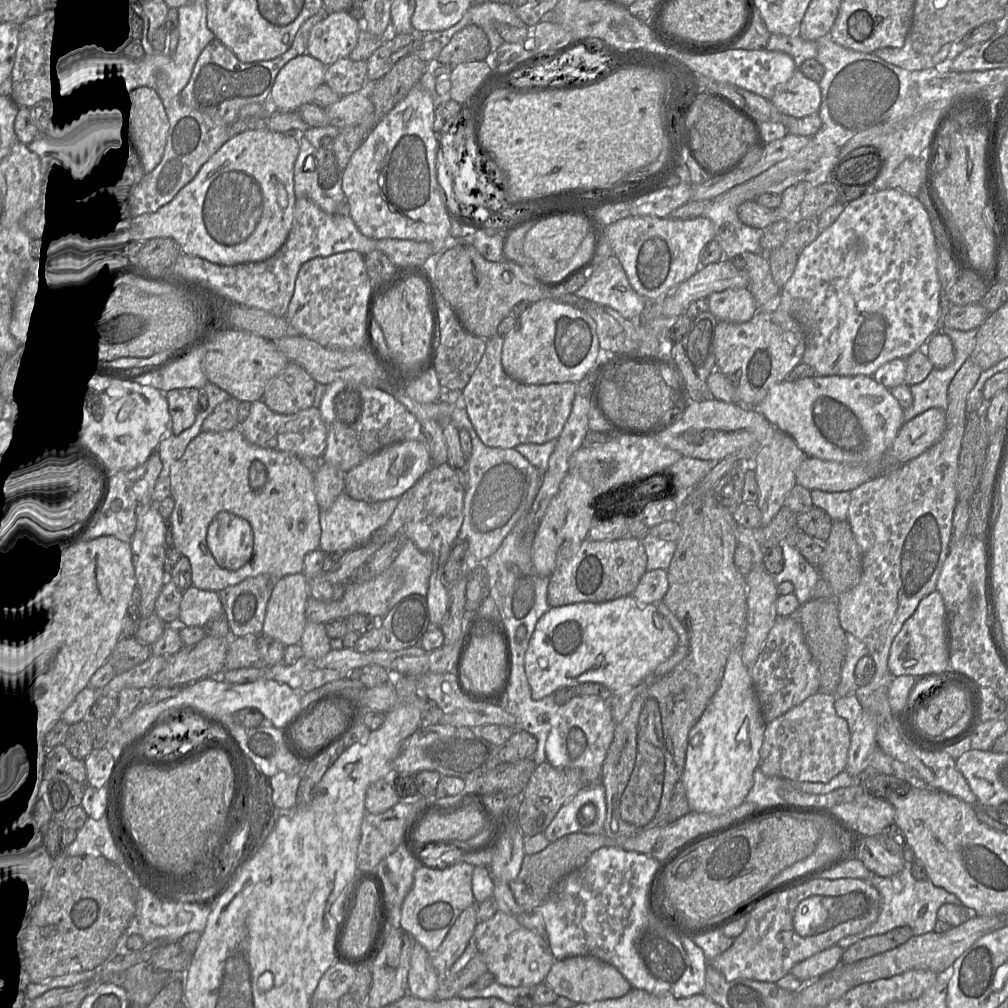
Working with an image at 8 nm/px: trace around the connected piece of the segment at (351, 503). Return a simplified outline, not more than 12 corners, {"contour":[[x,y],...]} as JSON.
{"contour":[[342,492],[320,510],[324,553],[367,543],[398,499],[376,503]]}

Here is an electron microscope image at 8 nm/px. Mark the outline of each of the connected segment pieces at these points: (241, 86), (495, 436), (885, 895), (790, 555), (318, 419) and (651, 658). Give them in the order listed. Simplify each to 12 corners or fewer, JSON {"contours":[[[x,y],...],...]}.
{"contours":[[[323,7],[290,48],[243,64],[214,39],[178,106],[229,127],[244,106],[268,105],[279,71],[306,53]],[[487,341],[461,402],[482,443],[557,440],[576,384],[526,385]],[[909,866],[866,880],[880,894],[877,920],[836,944],[843,950],[870,936],[910,927],[932,932],[952,893],[916,880]],[[797,531],[781,541],[784,566],[772,575],[789,581],[800,605],[814,599],[821,578],[795,547]],[[260,399],[235,429],[255,447],[321,459],[326,427],[313,407],[283,415]],[[657,604],[550,608],[525,655],[531,697],[635,687],[674,654]]]}

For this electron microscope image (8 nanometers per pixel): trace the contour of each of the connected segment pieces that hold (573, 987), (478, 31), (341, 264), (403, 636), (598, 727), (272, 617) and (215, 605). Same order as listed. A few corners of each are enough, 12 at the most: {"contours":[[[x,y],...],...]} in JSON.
{"contours":[[[586,955],[556,960],[544,983],[575,1004],[632,989],[614,966]],[[469,25],[451,38],[434,64],[490,60],[489,39]],[[364,256],[305,262],[285,319],[328,349],[366,349]],[[411,594],[383,617],[379,648],[417,645],[429,624],[424,596]],[[573,698],[550,718],[547,762],[600,781],[615,732],[607,702]],[[307,578],[277,579],[262,635],[298,644],[307,622]],[[191,586],[177,626],[204,627],[223,615],[217,592]]]}

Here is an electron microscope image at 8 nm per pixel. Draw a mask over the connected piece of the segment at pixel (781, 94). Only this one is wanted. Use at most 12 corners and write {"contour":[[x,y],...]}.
{"contour":[[796,69],[770,101],[795,118],[818,114],[819,82]]}

